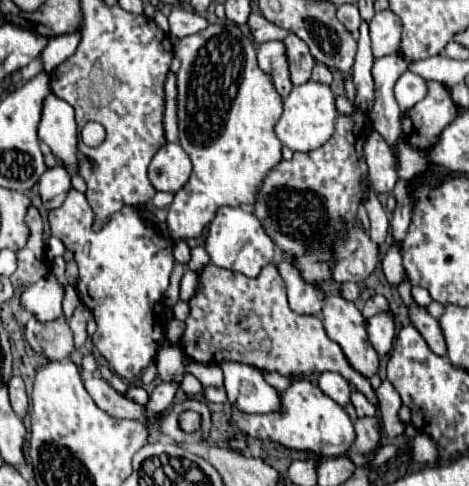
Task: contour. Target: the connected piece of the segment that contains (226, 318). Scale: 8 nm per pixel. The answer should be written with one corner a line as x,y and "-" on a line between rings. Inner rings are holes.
209,264
199,274
199,290
189,302
191,314
185,320
187,328
181,338
183,352
203,364
219,364
223,360
243,362
259,370
277,370
283,376
309,376
323,370
339,372
373,404
375,392
367,378
361,378
349,364
341,348
327,338
317,316
295,314
287,304
285,284
273,264
259,278
245,278
231,270
221,270

